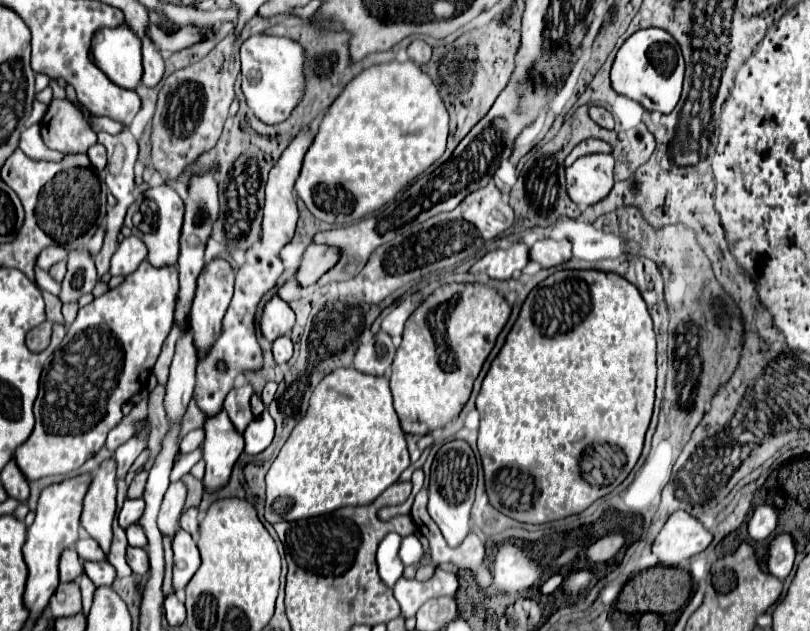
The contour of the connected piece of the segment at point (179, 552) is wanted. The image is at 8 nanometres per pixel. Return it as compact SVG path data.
M179 530L173 540L173 552L175 552L175 568L173 568L173 588L181 592L185 588L185 582L191 580L193 572L201 566L199 550L191 534L185 530Z

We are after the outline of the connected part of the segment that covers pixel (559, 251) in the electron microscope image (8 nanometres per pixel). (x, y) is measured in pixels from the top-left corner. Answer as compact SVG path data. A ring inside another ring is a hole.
M539 240L531 246L531 260L539 262L543 268L555 268L571 260L571 242L569 240Z

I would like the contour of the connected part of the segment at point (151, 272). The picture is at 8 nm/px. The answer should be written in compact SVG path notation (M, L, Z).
M143 260L141 266L125 278L125 284L109 290L79 310L79 316L69 326L61 346L43 368L41 388L35 400L35 430L29 440L15 450L15 462L29 482L43 476L63 476L73 472L95 452L99 452L109 430L123 418L121 406L147 384L147 376L151 374L161 346L173 326L175 298L177 268L153 268L147 260Z

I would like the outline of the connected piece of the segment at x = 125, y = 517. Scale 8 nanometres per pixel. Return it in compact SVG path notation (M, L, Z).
M127 498L121 512L119 512L119 526L121 528L127 528L129 524L135 524L139 518L141 518L141 512L143 512L143 500L137 498L137 500L131 500Z

